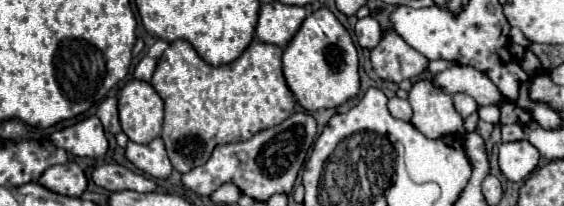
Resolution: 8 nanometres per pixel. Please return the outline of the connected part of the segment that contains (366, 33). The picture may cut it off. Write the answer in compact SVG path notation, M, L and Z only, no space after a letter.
M374 17L358 19L354 33L358 37L360 47L366 47L366 49L374 49L380 43L380 37L382 37L382 29L380 29L380 25Z

